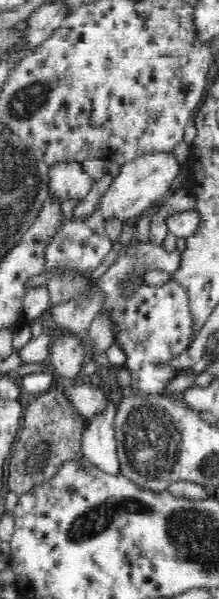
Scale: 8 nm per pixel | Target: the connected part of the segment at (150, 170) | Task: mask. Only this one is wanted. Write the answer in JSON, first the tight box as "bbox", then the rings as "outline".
{"bbox":[81,151,180,234],"outline":[[[172,151],[142,155],[125,163],[119,174],[111,179],[110,187],[97,199],[93,210],[86,214],[81,222],[92,231],[104,234],[106,221],[140,216],[156,199],[166,194],[180,167]]]}

